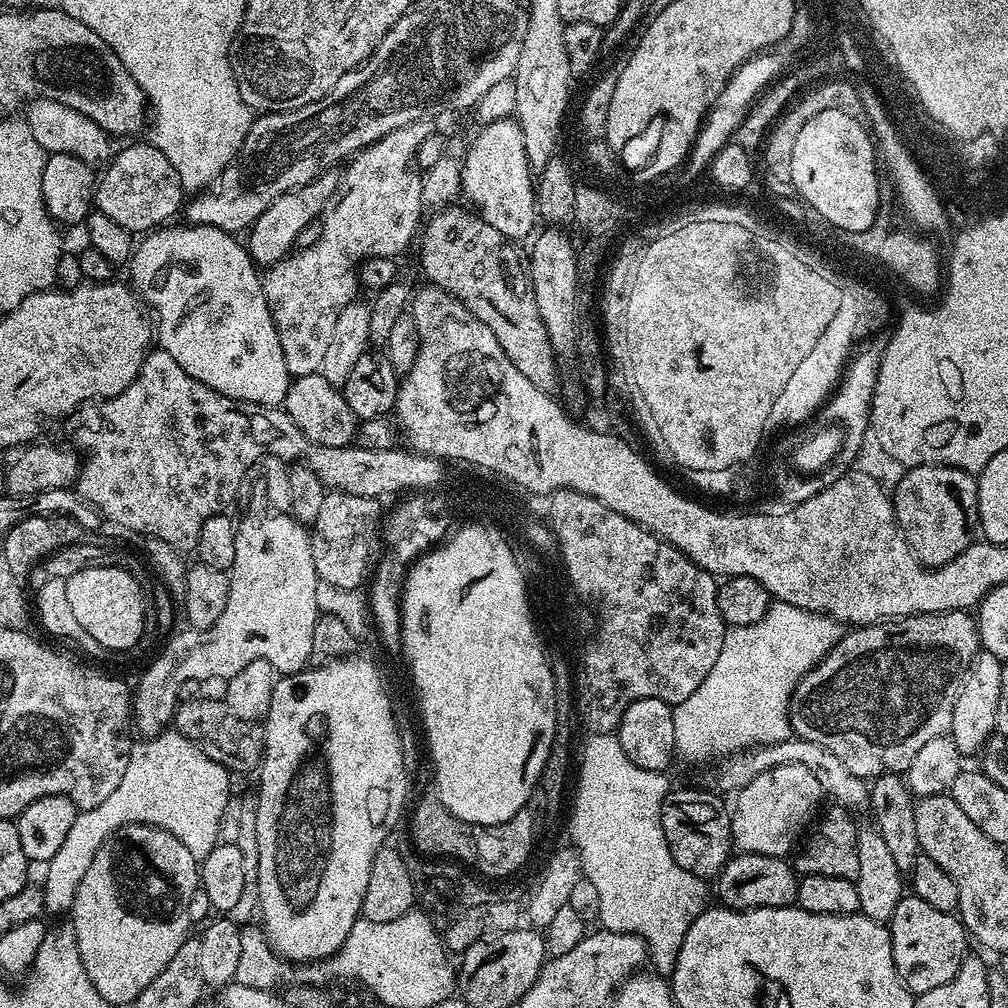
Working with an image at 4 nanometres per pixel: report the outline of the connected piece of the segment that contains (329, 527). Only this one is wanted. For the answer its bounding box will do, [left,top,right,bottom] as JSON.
[310,491,382,589]

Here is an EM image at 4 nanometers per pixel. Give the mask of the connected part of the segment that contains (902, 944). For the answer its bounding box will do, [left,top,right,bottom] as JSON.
[890,894,970,994]

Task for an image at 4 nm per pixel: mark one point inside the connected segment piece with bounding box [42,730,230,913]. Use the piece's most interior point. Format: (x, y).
(170, 783)

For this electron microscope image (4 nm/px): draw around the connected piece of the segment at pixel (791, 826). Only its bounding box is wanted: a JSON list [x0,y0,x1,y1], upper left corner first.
[730,764,822,858]

